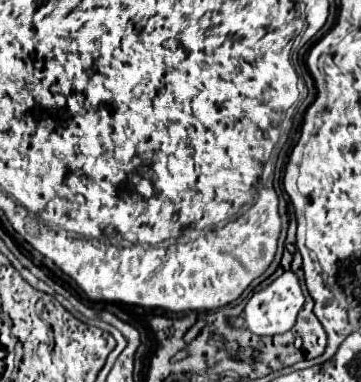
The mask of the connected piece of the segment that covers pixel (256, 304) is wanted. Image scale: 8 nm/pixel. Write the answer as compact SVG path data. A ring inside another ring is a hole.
M284 272L270 286L256 292L248 300L248 304L244 308L244 320L246 320L246 326L252 334L258 334L258 336L284 334L294 326L296 314L300 312L302 304L304 304L304 294L302 294L302 288L300 288L300 282L298 282L296 274L294 272Z

